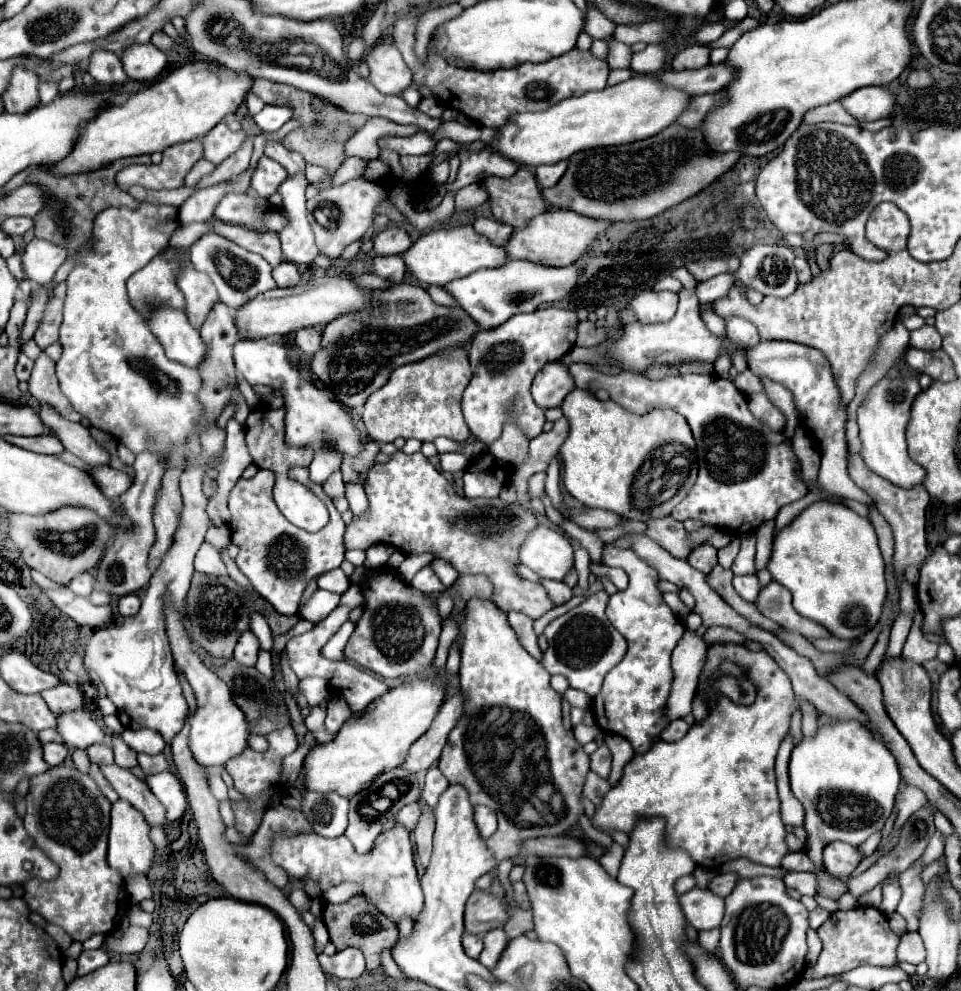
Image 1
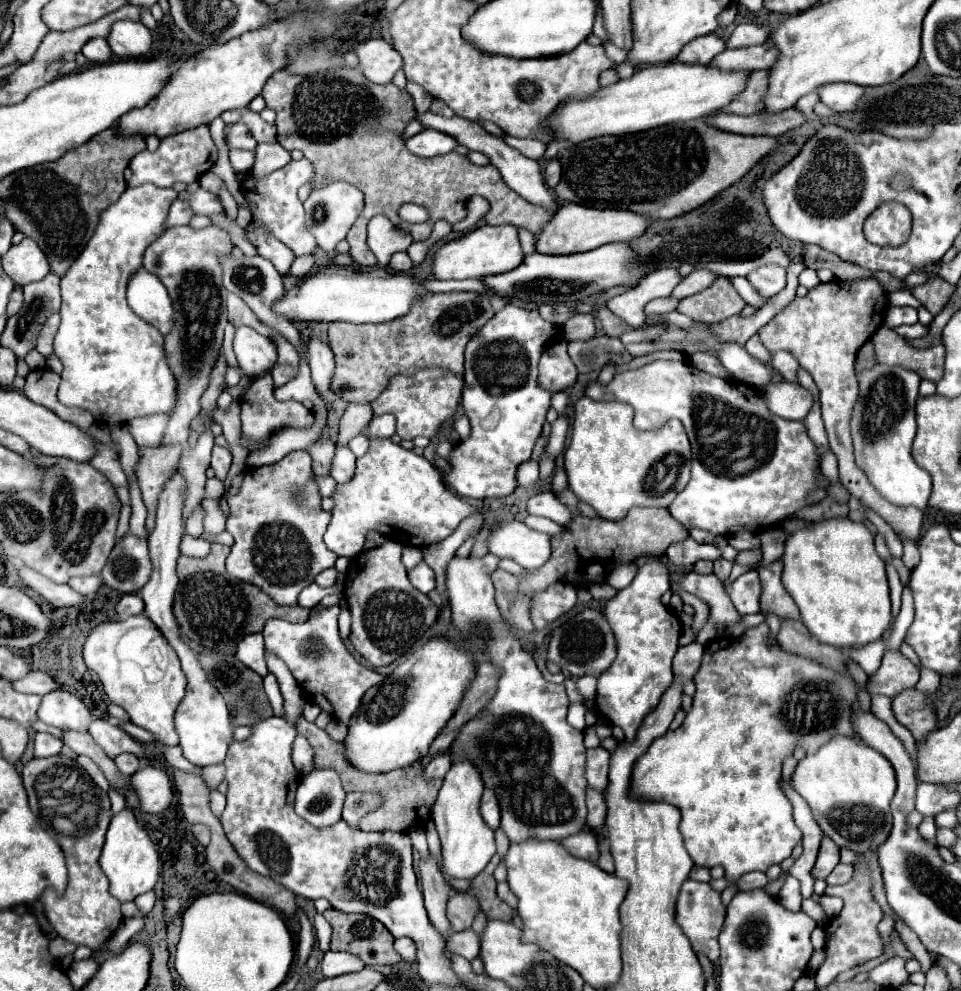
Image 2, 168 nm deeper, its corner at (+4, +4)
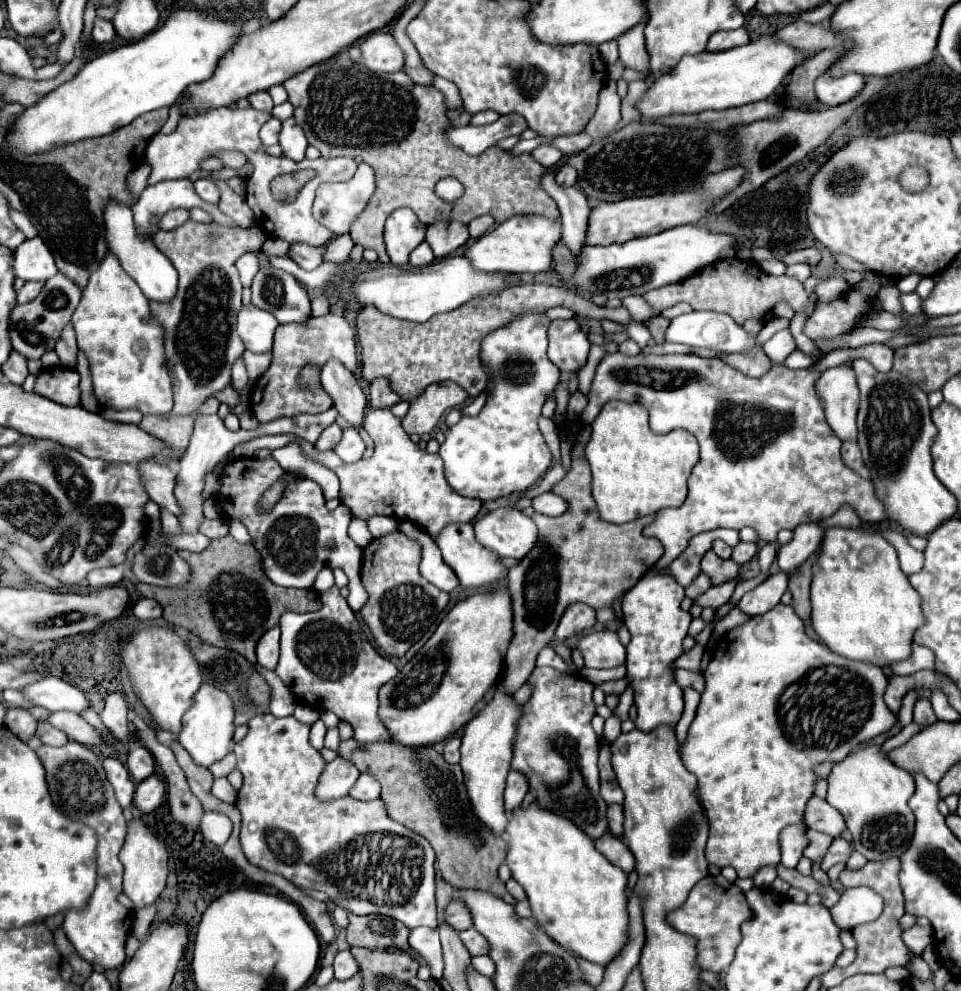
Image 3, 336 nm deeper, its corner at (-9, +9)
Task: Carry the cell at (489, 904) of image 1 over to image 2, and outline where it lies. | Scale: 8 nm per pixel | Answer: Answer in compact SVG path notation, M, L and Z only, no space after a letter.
M454 894L448 900L448 920L454 930L468 930L478 910L478 900L470 894Z

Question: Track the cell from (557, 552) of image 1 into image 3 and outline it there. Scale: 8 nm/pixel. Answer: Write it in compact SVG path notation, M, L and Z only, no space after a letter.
M495 509L473 527L477 541L501 557L523 559L537 543L537 525L519 509Z

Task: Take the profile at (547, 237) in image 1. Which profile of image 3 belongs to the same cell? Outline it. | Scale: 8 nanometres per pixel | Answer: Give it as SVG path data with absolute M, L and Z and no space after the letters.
M741 167L725 169L715 175L709 175L701 181L697 189L691 191L681 191L681 193L663 193L663 195L653 195L653 197L633 197L633 199L623 199L617 203L603 203L599 201L589 215L589 227L587 227L587 237L585 245L613 245L613 243L625 243L635 237L643 235L653 235L661 233L671 227L679 225L691 225L697 223L701 217L709 213L713 203L733 191L743 177Z

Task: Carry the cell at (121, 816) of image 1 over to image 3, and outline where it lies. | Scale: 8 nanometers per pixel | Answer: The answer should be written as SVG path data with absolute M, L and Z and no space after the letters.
M139 819L127 823L127 837L119 851L119 859L125 867L123 873L123 893L135 903L135 909L151 905L157 901L161 891L165 889L167 873L169 873L169 853L165 845L153 835L153 831Z

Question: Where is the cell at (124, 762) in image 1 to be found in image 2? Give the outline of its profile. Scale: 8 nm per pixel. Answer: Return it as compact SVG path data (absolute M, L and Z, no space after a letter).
M120 754L120 756L114 758L114 762L116 762L118 770L120 770L124 776L132 776L132 774L140 768L140 760L138 760L136 756L132 756L132 754Z

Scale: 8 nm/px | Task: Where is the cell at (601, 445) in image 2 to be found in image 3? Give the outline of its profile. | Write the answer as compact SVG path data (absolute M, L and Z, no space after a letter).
M609 401L603 405L597 419L591 423L591 439L585 447L585 457L593 473L593 499L597 503L599 515L609 523L629 523L663 507L679 507L687 497L687 479L693 465L699 461L699 443L693 433L685 429L675 429L665 435L657 435L649 429L647 411L639 403Z

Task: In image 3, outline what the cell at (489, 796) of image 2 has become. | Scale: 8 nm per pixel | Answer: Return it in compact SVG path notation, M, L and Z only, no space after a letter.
M509 771L507 787L505 787L505 811L507 811L507 815L511 815L511 811L521 805L525 793L527 793L527 779L517 771Z

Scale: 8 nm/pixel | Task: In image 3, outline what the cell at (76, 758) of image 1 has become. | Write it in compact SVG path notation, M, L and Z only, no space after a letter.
M105 757L103 769L105 769L107 779L111 781L111 785L115 789L115 795L117 795L117 801L121 803L121 807L129 807L133 803L135 783L131 781L131 775L125 769L125 765L115 757Z

